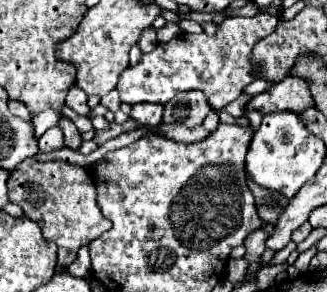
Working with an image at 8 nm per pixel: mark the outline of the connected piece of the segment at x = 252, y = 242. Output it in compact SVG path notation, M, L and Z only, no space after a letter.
M261 228L253 230L253 232L247 236L247 240L245 240L245 248L247 248L245 258L249 260L249 274L255 272L255 270L261 266L261 264L259 264L259 256L261 256L263 250L265 250L265 240L267 240L267 232L261 230Z

